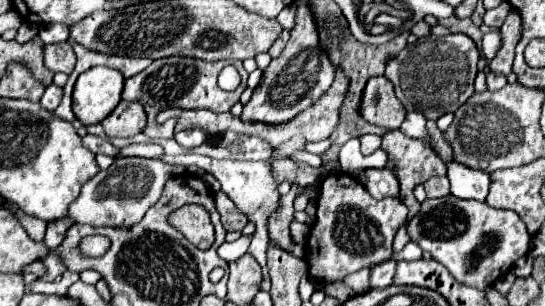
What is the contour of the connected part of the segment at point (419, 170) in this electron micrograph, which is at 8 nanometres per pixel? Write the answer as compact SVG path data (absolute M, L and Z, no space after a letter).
M392 130L382 136L382 150L390 154L388 166L396 168L400 198L408 206L410 216L414 216L420 210L420 202L416 202L412 194L414 186L424 184L432 176L444 176L446 166L428 146L404 136L400 130Z

